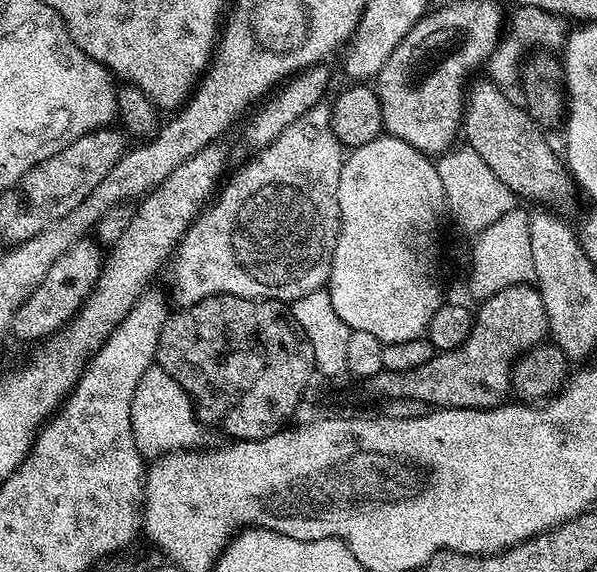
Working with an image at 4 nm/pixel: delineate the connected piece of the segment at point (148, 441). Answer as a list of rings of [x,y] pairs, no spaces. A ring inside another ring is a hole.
[[[156,363],[151,365],[148,371],[144,371],[144,379],[136,383],[136,395],[132,399],[132,431],[136,439],[136,447],[144,459],[157,459],[165,453],[177,453],[183,450],[193,450],[204,434],[204,426],[198,419],[197,413],[194,412],[194,403],[190,396]]]

